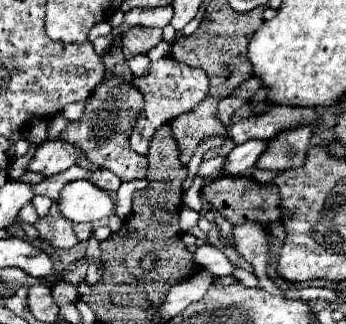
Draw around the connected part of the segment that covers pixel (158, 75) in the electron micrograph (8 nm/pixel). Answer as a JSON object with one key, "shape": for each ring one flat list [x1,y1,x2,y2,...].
{"shape":[[166,55,158,61,152,61,148,73,142,77,132,75,130,83,144,97,144,111,140,111,140,115,136,117,136,121,132,125,132,133,130,133,130,147,136,149,140,155,146,155,148,143,150,143,152,135,156,133,156,129,170,123,180,113,194,109,208,95,208,87,210,87,204,69,184,67,184,63,176,63,176,59,172,59,172,55]]}

